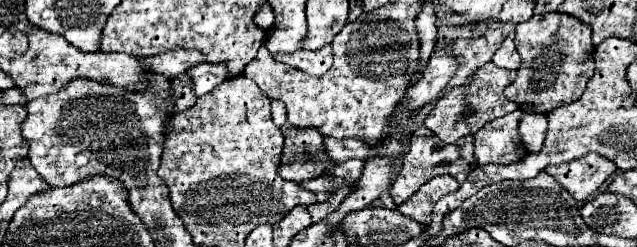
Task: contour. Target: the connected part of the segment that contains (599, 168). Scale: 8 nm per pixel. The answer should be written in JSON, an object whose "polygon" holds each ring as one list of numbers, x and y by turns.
{"polygon":[[586,154,572,162,552,164,546,172,554,176,578,202,584,202,606,182,612,172,616,172,616,164,600,154]]}

